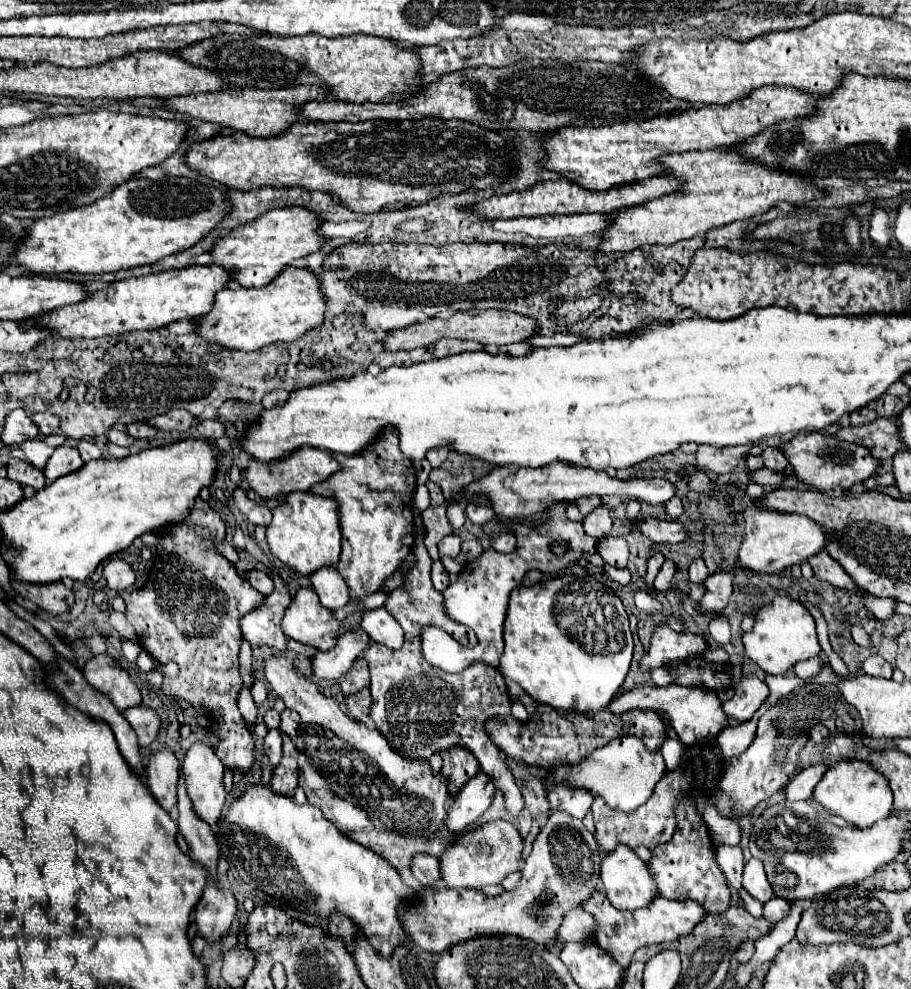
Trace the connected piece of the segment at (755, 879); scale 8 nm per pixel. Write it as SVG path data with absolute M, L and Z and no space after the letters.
M749 859L745 863L745 869L743 869L743 887L755 897L759 899L761 903L765 903L767 899L771 899L773 891L767 883L767 877L765 877L765 871L763 871L763 863L759 859Z

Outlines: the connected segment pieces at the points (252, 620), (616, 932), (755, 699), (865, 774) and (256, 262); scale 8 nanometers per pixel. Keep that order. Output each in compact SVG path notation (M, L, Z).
M273 573L273 581L275 581L275 591L271 595L281 595L281 601L265 597L265 603L255 611L247 613L239 621L239 625L245 641L251 647L273 647L279 651L287 651L291 649L289 647L291 641L281 631L281 619L291 603L291 595L285 581L277 573Z
M601 889L591 891L589 899L581 903L581 909L587 911L595 919L595 929L601 929L605 933L605 951L619 961L625 969L629 967L629 961L633 953L649 943L663 943L663 941L675 941L677 937L689 933L705 915L703 907L693 901L671 901L665 897L653 899L647 907L637 911L619 911L611 905L607 895Z
M741 673L739 687L735 689L735 695L723 703L723 711L731 715L731 719L749 721L759 705L767 699L767 695L769 691L765 681L753 673Z
M859 759L839 761L831 765L821 781L815 785L813 799L833 815L843 817L853 827L871 827L875 821L885 819L893 809L893 793L887 779L877 773L869 763Z
M301 207L273 209L251 223L231 229L229 235L219 237L209 253L213 255L215 265L229 271L231 281L239 283L241 287L263 287L285 265L319 251L319 247L325 241L321 235L315 233L315 227L319 223L321 219L309 209L301 209Z

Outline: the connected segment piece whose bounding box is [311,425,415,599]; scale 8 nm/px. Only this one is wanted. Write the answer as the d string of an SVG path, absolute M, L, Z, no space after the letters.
M387 425L379 439L359 455L333 455L341 469L323 483L311 487L311 493L331 497L339 505L341 519L341 559L337 571L351 589L351 599L375 593L383 581L397 571L413 545L413 493L415 467L401 453L395 427Z

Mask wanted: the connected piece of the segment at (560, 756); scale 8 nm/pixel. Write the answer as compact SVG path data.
M541 707L541 713L535 711L535 715L529 717L527 723L521 723L513 715L507 715L507 719L489 719L485 723L485 731L493 739L493 743L507 753L517 763L525 763L531 767L561 767L563 763L579 763L579 759L585 759L591 751L597 747L603 747L615 737L621 735L635 735L643 739L643 743L655 751L661 749L661 743L665 739L665 725L655 711L627 711L623 715L615 715L611 711L599 711L595 715L579 713L579 711L559 711L555 707Z

